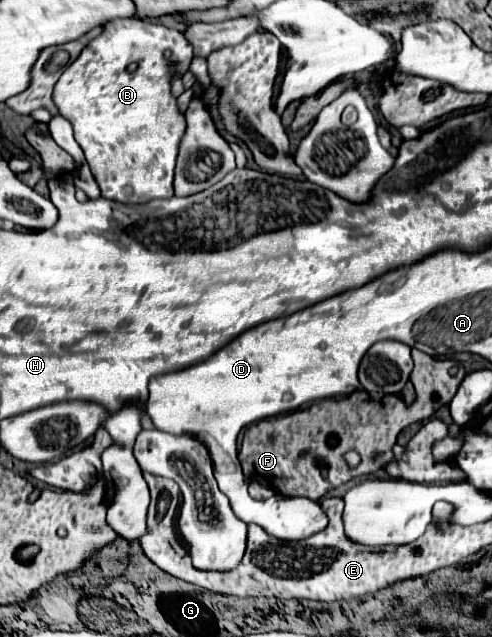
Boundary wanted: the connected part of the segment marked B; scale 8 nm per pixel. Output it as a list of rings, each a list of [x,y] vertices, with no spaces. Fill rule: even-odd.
[[[124,18],[124,20],[112,20],[104,26],[102,34],[96,36],[94,40],[88,42],[88,46],[82,50],[82,54],[66,66],[66,70],[62,72],[60,80],[56,82],[54,86],[54,104],[58,106],[60,114],[72,124],[74,128],[74,138],[76,142],[80,144],[80,148],[84,150],[84,156],[86,156],[86,162],[92,170],[92,176],[100,188],[100,194],[102,198],[108,198],[108,200],[116,200],[116,202],[124,202],[124,204],[144,204],[144,202],[150,202],[154,198],[172,198],[174,196],[174,190],[172,190],[172,178],[174,178],[174,166],[176,166],[176,156],[178,156],[178,146],[180,146],[180,140],[184,136],[184,130],[186,130],[186,120],[184,120],[184,114],[178,110],[176,106],[176,98],[172,96],[170,92],[170,60],[166,58],[166,50],[174,50],[172,54],[172,74],[176,70],[176,56],[184,56],[184,72],[188,70],[188,64],[192,60],[192,46],[190,42],[174,28],[166,28],[162,24],[156,24],[156,22],[150,22],[150,20],[136,20],[136,18]],[[136,62],[138,68],[136,72],[128,72],[126,66]]]

